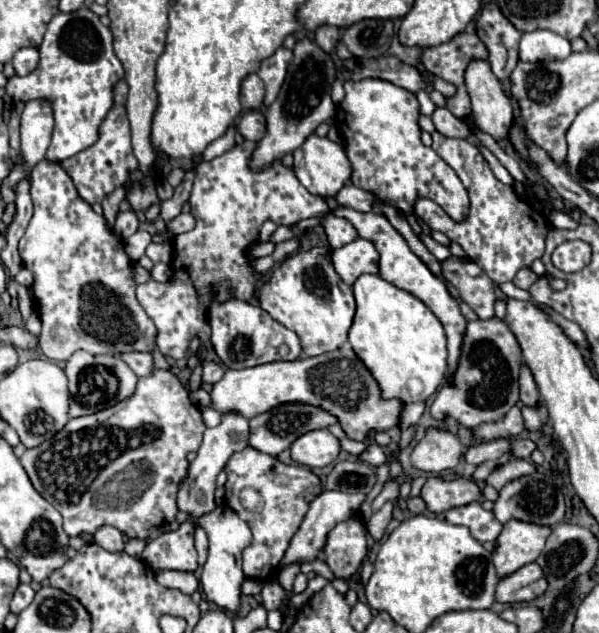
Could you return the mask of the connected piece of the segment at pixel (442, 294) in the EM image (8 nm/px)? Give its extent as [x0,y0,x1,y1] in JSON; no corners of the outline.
[332,206,467,380]

